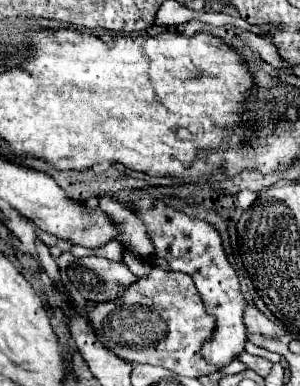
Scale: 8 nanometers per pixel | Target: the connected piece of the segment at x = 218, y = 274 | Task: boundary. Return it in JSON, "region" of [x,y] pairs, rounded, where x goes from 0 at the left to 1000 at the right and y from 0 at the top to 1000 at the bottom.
{"region":[[[440,490],[433,516],[447,531],[447,552],[487,583],[487,598],[520,645],[513,661],[547,666],[573,702],[627,707],[647,723],[687,811],[720,826],[707,873],[673,894],[673,925],[713,951],[767,946],[813,909],[813,894],[827,883],[813,842],[820,775],[800,754],[800,728],[753,671],[733,609],[713,593],[693,593],[687,573],[633,562],[600,541],[540,526],[533,516],[513,516],[487,490]]]}

